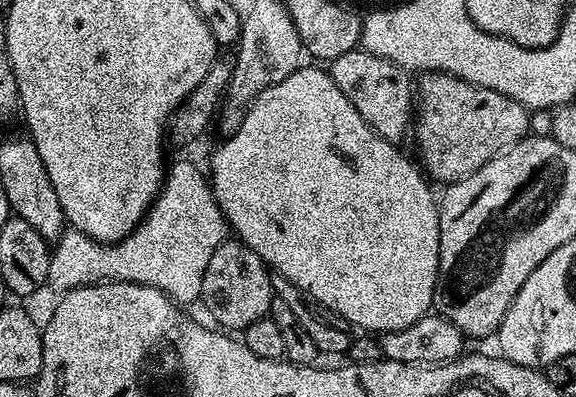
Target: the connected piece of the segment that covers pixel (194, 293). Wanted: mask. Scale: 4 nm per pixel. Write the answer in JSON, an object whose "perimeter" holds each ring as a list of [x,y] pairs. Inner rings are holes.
{"perimeter":[[[178,161],[167,168],[162,188],[155,197],[153,205],[147,211],[145,219],[127,239],[118,243],[98,243],[84,233],[68,229],[58,242],[53,244],[48,265],[46,287],[49,290],[65,293],[77,287],[91,287],[93,283],[139,283],[160,289],[166,296],[179,305],[187,305],[199,298],[202,293],[204,269],[208,269],[208,260],[212,253],[227,238],[228,224],[222,214],[218,198],[205,172],[190,161]]]}

